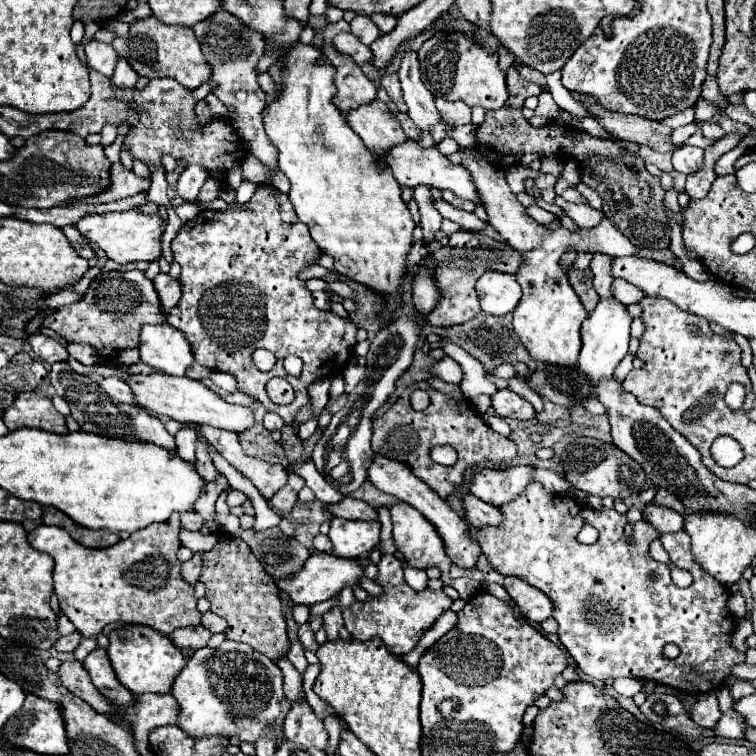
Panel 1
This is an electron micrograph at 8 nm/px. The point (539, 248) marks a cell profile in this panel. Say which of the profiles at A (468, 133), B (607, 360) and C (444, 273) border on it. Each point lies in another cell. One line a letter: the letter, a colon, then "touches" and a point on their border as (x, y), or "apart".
A: touches (468, 147)
B: touches (581, 338)
C: touches (518, 251)

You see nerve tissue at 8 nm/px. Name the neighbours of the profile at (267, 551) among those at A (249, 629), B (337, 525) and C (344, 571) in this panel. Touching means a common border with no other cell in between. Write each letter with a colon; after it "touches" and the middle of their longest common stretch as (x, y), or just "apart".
A: touches (258, 559)
B: apart
C: touches (295, 571)

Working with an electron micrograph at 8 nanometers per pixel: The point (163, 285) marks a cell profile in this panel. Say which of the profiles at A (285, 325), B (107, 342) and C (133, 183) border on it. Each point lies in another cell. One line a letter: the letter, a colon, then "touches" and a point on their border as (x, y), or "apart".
A: touches (180, 296)
B: touches (158, 298)
C: apart

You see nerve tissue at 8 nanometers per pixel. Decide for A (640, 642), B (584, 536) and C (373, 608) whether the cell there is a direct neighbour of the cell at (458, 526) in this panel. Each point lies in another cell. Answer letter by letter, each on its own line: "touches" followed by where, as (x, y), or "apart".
A: touches (479, 545)
B: apart
C: apart

